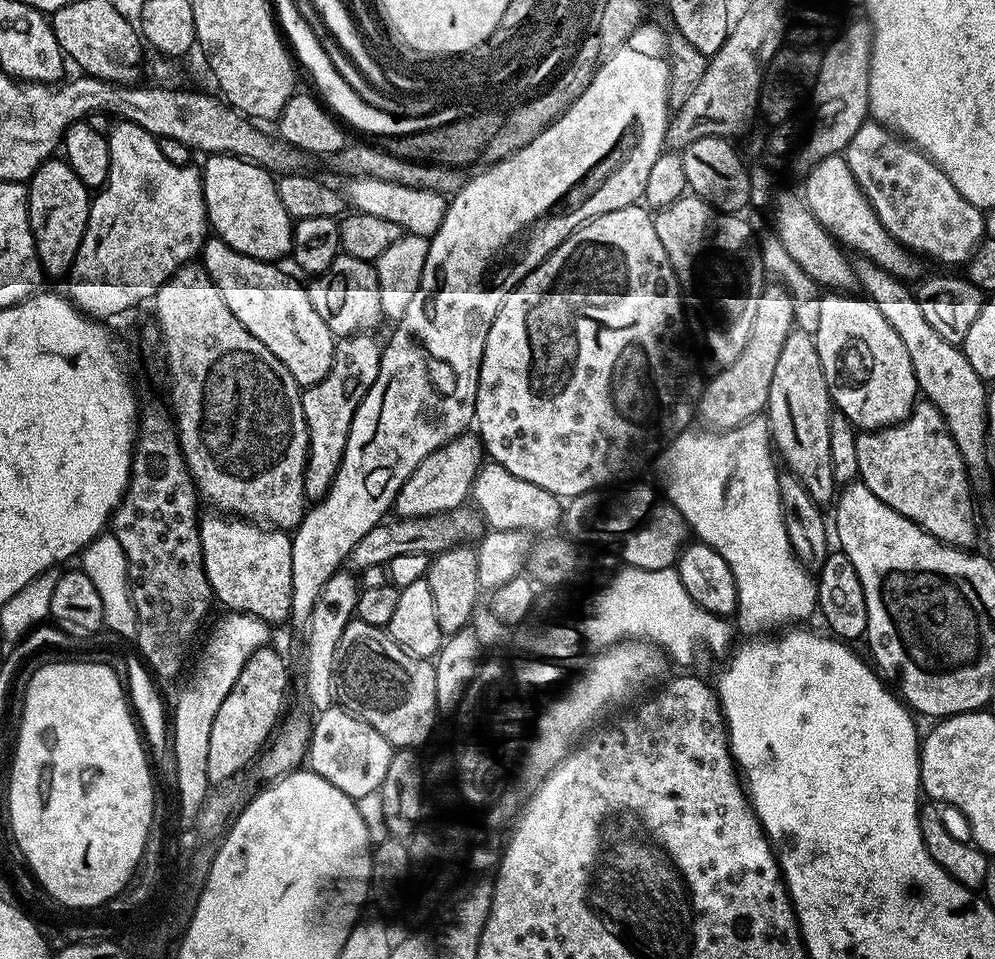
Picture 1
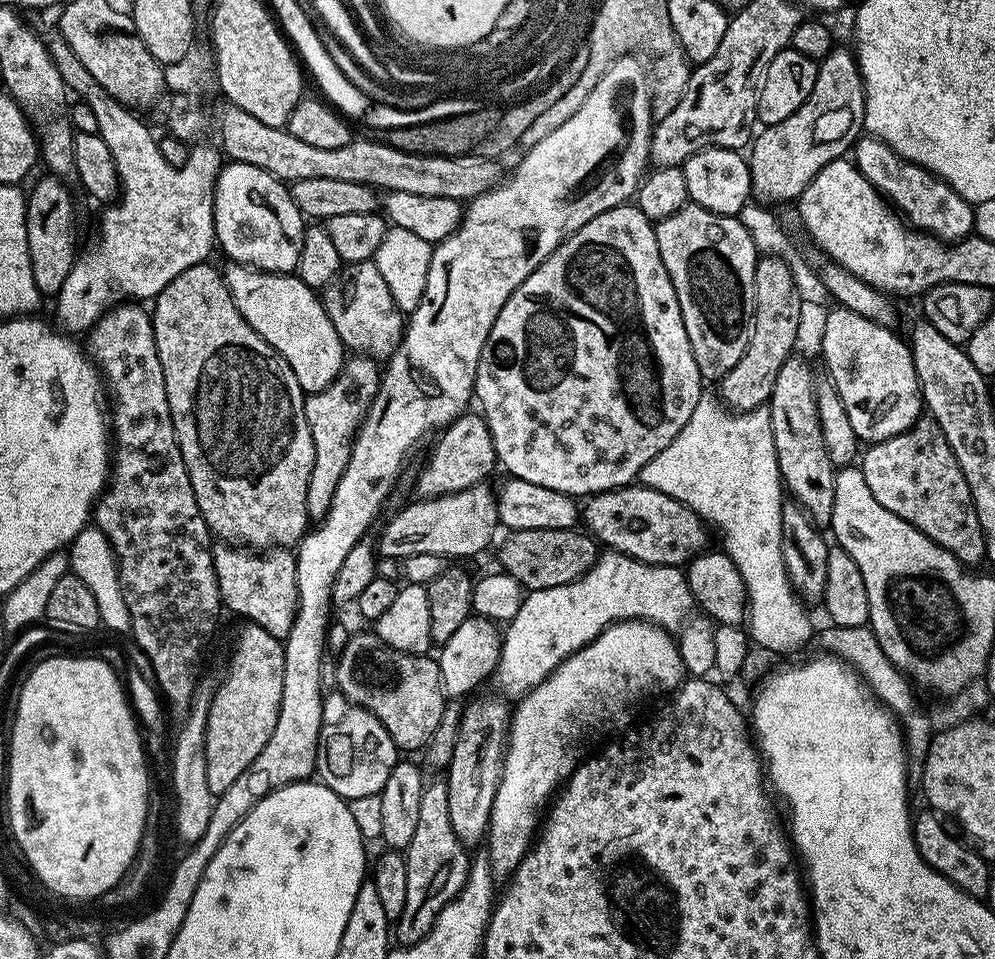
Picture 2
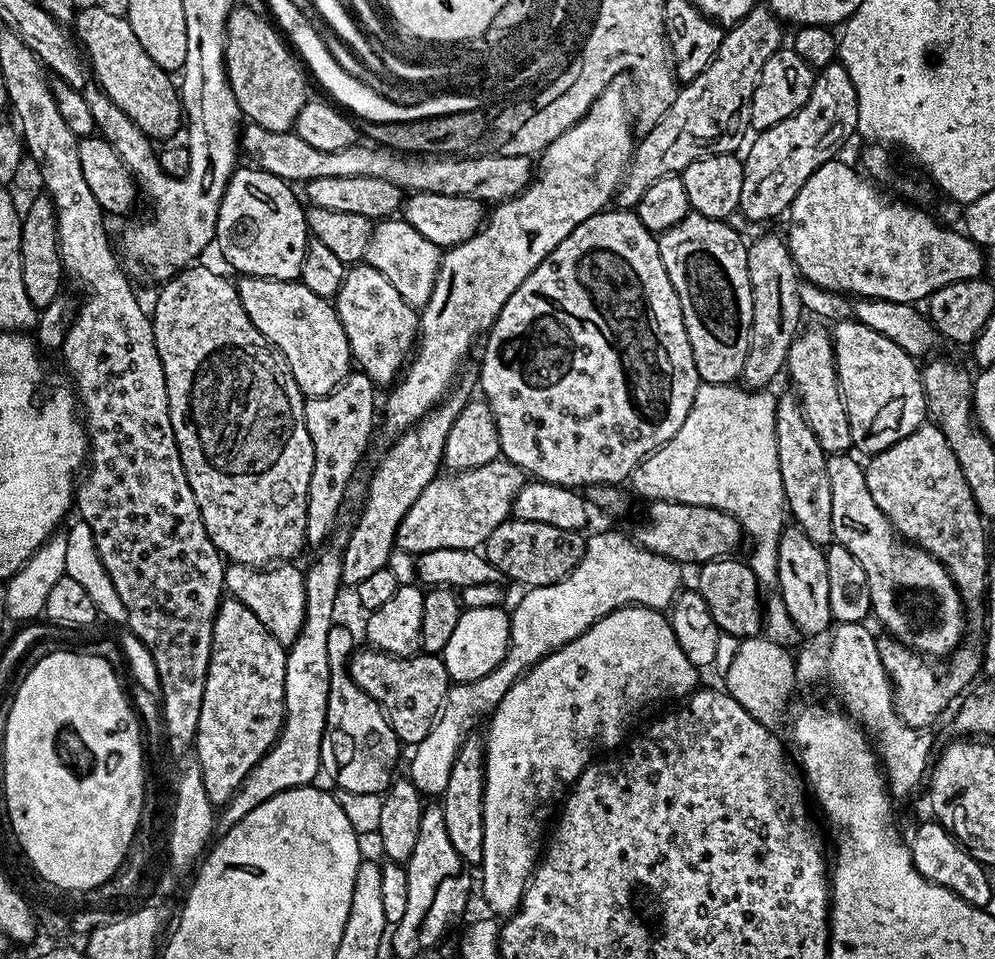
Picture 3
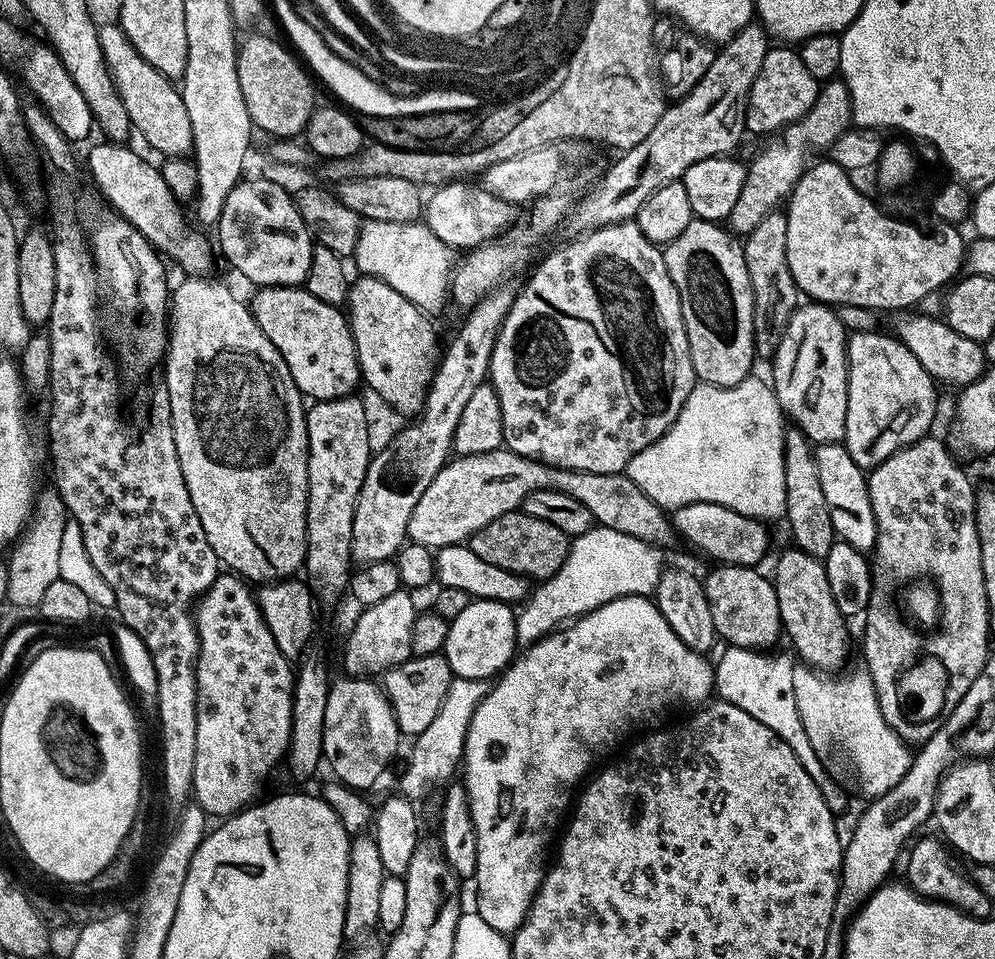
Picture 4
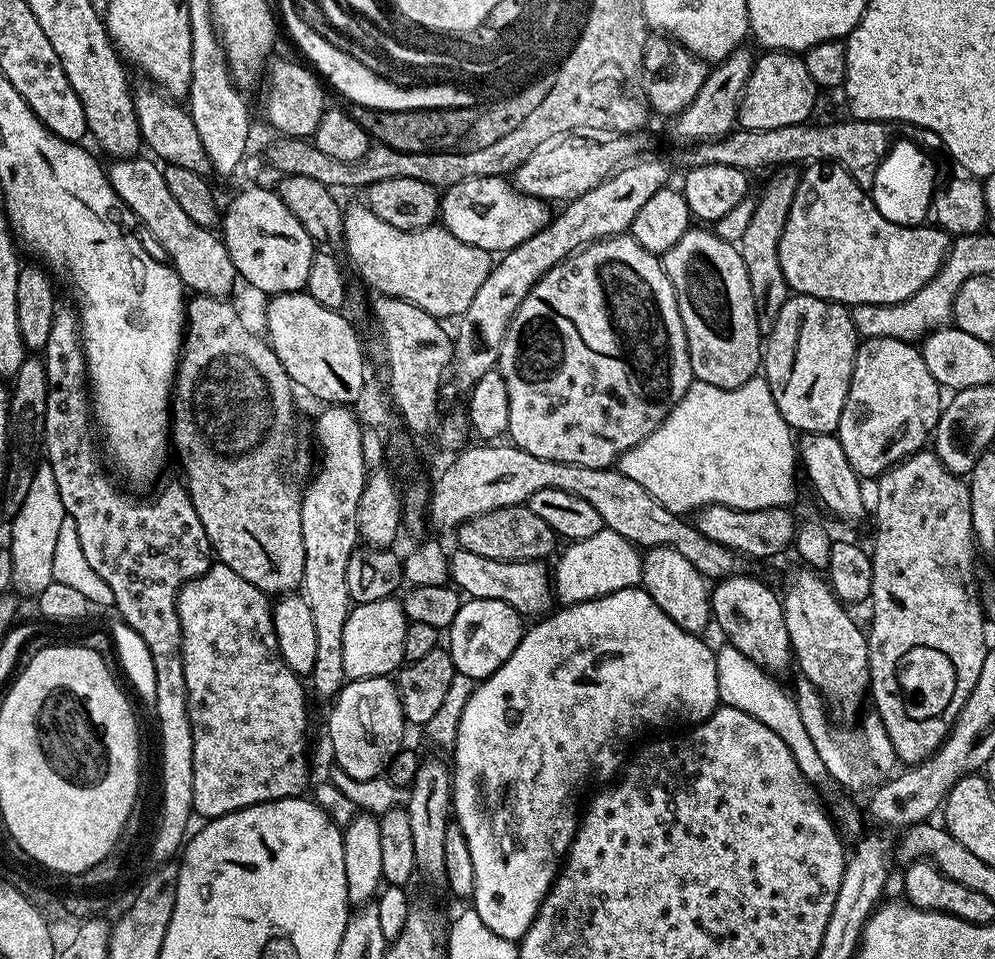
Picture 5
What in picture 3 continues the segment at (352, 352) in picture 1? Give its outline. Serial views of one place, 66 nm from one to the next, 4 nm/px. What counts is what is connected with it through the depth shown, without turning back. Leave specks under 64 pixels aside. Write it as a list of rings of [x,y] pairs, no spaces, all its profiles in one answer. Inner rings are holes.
[[[349,372],[341,384],[330,394],[305,399],[304,417],[310,442],[314,442],[314,470],[310,474],[310,490],[306,502],[307,543],[320,546],[336,528],[344,499],[348,496],[348,483],[372,440],[372,423],[378,420],[378,385],[364,372]]]

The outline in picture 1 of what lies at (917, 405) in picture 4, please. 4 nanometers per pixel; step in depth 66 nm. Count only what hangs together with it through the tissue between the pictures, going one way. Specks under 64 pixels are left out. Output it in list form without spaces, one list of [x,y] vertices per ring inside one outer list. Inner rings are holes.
[[[829,291],[821,295],[815,308],[814,339],[822,374],[826,378],[826,386],[832,396],[835,411],[845,416],[857,430],[889,428],[891,424],[906,419],[912,412],[913,404],[918,400],[914,366],[910,362],[910,354],[906,354],[906,346],[902,346],[902,338],[898,338],[894,326],[890,326],[890,322],[882,318],[882,310],[878,310],[875,302],[863,295],[839,291]]]

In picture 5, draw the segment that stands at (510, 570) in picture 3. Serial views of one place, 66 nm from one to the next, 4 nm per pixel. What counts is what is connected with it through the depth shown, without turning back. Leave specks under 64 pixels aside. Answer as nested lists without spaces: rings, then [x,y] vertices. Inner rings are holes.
[[[524,504],[506,506],[478,514],[464,521],[455,529],[456,544],[470,550],[470,554],[479,554],[481,558],[494,558],[498,562],[522,562],[523,560],[547,561],[552,551],[557,551],[558,537],[554,529],[546,526],[546,521],[538,518],[534,510]]]

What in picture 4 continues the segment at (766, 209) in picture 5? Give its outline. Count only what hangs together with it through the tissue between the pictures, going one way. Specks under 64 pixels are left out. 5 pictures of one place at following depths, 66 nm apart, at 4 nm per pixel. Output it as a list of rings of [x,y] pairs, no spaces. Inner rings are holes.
[[[777,210],[766,214],[750,235],[743,237],[746,270],[752,279],[752,301],[754,302],[754,330],[756,331],[756,355],[764,362],[771,361],[780,341],[781,330],[786,327],[792,312],[798,306],[798,289],[786,262],[787,215]]]

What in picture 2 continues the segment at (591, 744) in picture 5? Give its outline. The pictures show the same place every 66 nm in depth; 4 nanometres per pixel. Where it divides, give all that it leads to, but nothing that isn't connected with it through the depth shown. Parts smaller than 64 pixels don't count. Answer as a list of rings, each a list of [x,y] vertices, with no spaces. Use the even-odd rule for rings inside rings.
[[[620,620],[601,632],[586,647],[567,656],[545,680],[535,684],[526,695],[520,697],[511,709],[504,769],[500,775],[498,794],[494,798],[486,837],[486,855],[490,858],[493,877],[511,877],[517,866],[524,861],[524,855],[531,849],[534,837],[541,827],[542,813],[549,807],[561,785],[585,759],[589,751],[587,748],[595,740],[603,741],[607,732],[616,734],[627,729],[633,723],[632,715],[635,714],[636,707],[643,700],[648,700],[659,692],[671,694],[684,683],[686,671],[683,660],[677,641],[671,636],[673,635],[667,629],[660,628],[657,624],[648,624],[645,620]]]

